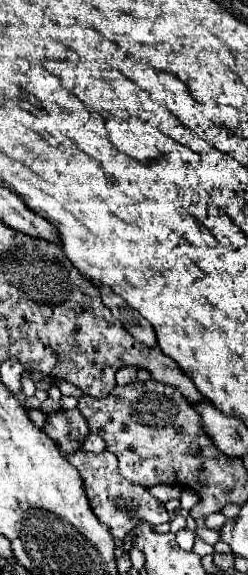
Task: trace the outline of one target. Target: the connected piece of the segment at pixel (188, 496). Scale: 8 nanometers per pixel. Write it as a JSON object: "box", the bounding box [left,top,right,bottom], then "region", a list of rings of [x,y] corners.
{"box":[180,489,200,511],"region":[[[184,489],[184,491],[182,491],[182,497],[180,497],[180,503],[182,503],[182,509],[190,511],[194,505],[200,503],[200,497],[198,497],[196,491],[192,491],[192,489]]]}

